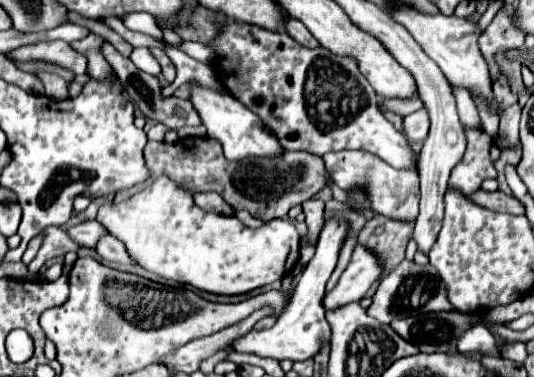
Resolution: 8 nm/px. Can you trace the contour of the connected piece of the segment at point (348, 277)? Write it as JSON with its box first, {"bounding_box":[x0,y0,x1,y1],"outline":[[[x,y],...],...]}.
{"bounding_box":[322,246,382,308],"outline":[[[356,246],[352,260],[348,264],[348,268],[344,270],[344,274],[340,276],[338,284],[326,292],[322,304],[324,308],[342,308],[342,304],[350,304],[350,302],[360,302],[360,298],[368,292],[368,288],[374,284],[374,280],[378,280],[382,274],[380,262],[376,260],[376,256],[366,250],[364,246]]]}

